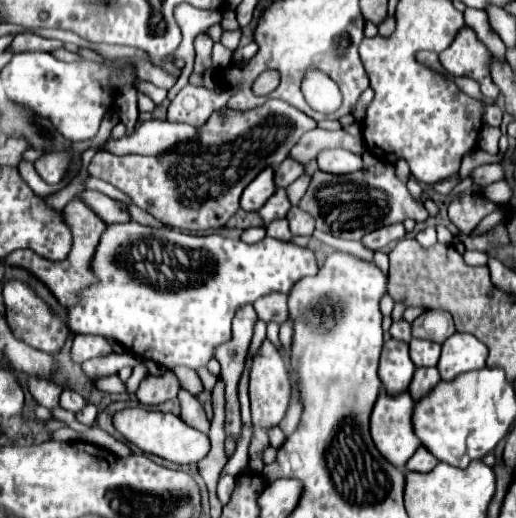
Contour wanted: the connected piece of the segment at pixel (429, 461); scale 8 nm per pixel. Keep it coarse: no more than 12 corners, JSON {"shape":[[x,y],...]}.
{"shape":[[419,447],[407,461],[407,471],[429,473],[439,461]]}

